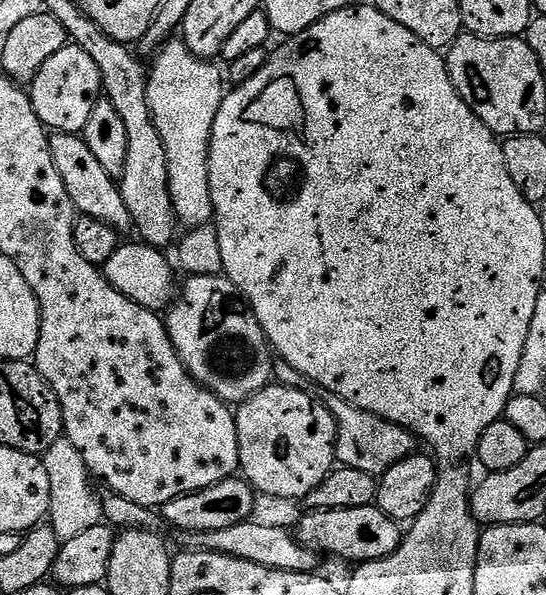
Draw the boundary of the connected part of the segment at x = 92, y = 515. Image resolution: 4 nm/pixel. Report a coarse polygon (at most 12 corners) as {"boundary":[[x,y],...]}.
{"boundary":[[66,438],[42,457],[49,523],[60,538],[104,523],[81,450]]}

